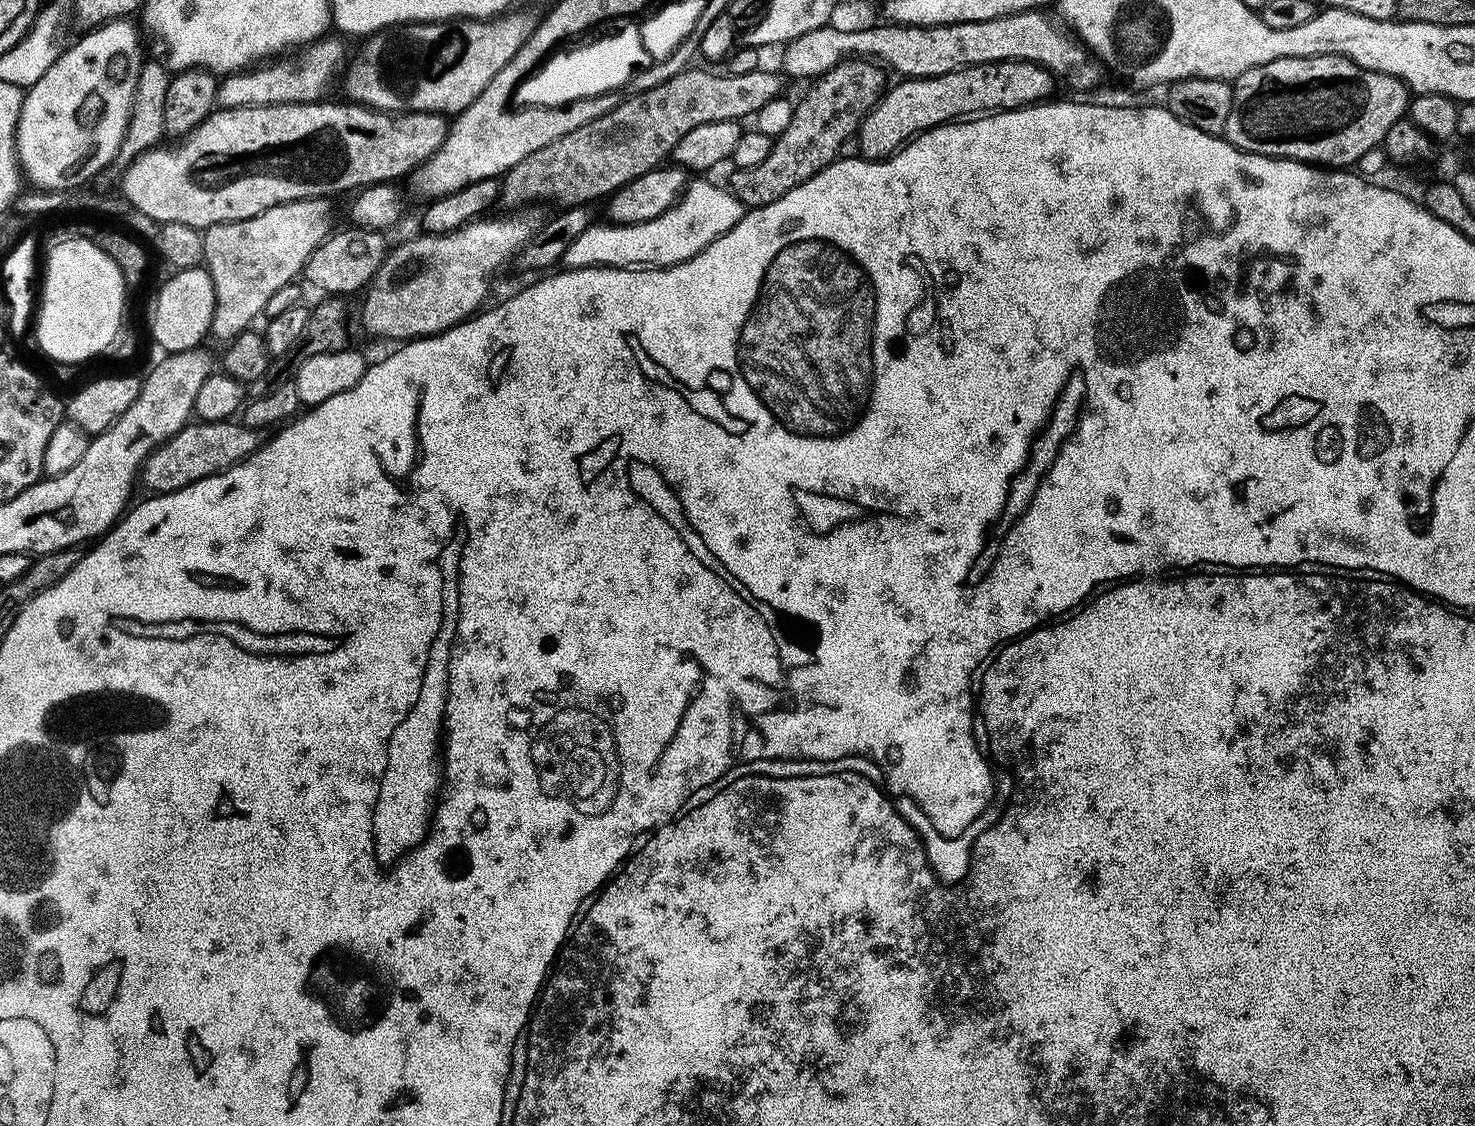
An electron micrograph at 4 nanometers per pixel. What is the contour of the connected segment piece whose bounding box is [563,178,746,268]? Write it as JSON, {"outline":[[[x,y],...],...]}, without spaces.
{"outline":[[[696,178],[689,183],[684,190],[680,201],[666,214],[654,218],[650,222],[641,224],[613,224],[611,222],[593,223],[592,227],[585,230],[578,239],[566,250],[563,263],[568,268],[631,268],[633,266],[667,266],[669,264],[680,264],[684,260],[694,258],[710,242],[717,240],[722,234],[726,234],[744,217],[746,211],[739,198],[727,187],[719,188],[716,184],[704,180],[708,178]]]}

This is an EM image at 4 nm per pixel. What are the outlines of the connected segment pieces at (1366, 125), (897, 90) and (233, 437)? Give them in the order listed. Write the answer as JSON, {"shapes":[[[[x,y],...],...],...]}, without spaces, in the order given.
{"shapes":[[[[1322,54],[1310,58],[1278,58],[1236,77],[1224,136],[1229,144],[1244,152],[1303,160],[1305,164],[1329,170],[1344,170],[1355,160],[1362,159],[1371,148],[1379,149],[1383,145],[1386,130],[1390,130],[1394,122],[1405,119],[1409,99],[1410,89],[1401,80],[1390,74],[1366,70],[1345,56]]],[[[1002,61],[992,64],[976,64],[966,68],[954,69],[953,72],[942,74],[941,76],[922,77],[920,79],[904,78],[887,89],[880,101],[872,107],[870,114],[861,122],[858,133],[860,140],[859,155],[866,160],[887,160],[889,156],[899,152],[909,140],[919,137],[922,134],[922,126],[928,124],[932,128],[932,122],[942,124],[942,118],[960,112],[960,110],[974,110],[982,106],[998,106],[1001,110],[1011,110],[1012,102],[1018,102],[1024,94],[1030,92],[1032,96],[1038,97],[1042,94],[1042,102],[1047,101],[1053,95],[1056,88],[1057,77],[1048,68],[1038,70],[1038,64],[1030,61],[1030,68],[1018,68],[1010,66],[1010,61]]],[[[219,420],[218,422],[189,422],[178,434],[174,434],[152,453],[146,471],[142,476],[152,494],[177,492],[202,478],[216,476],[242,460],[247,460],[262,443],[261,433],[254,428],[247,428],[243,422]]]]}

